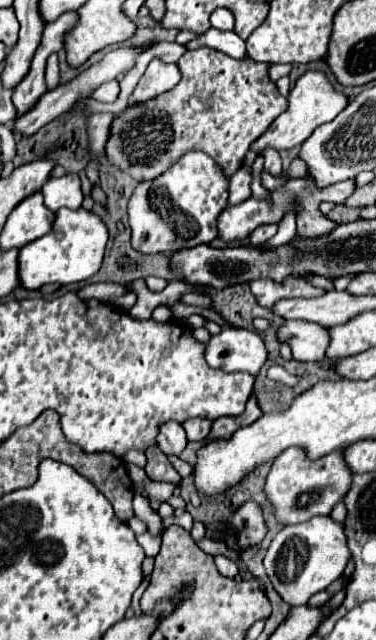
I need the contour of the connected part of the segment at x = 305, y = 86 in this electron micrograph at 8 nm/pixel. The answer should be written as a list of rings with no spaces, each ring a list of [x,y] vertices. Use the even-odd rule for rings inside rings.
[[[308,71],[296,81],[292,95],[288,95],[288,109],[284,113],[280,113],[270,123],[270,127],[250,145],[250,151],[254,151],[256,155],[264,155],[266,149],[276,149],[276,151],[292,149],[292,147],[304,143],[318,125],[332,121],[344,107],[346,107],[346,97],[332,89],[332,85],[324,77],[324,73]]]

